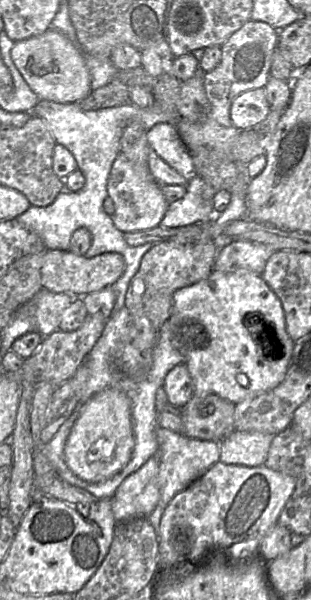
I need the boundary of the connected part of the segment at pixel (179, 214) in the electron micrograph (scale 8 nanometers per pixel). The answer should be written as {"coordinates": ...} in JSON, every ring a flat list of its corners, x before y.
{"coordinates":[[195,175,187,184,186,195,169,204,161,220,162,227,182,227,205,221,215,221,219,212,214,208,216,190]]}

